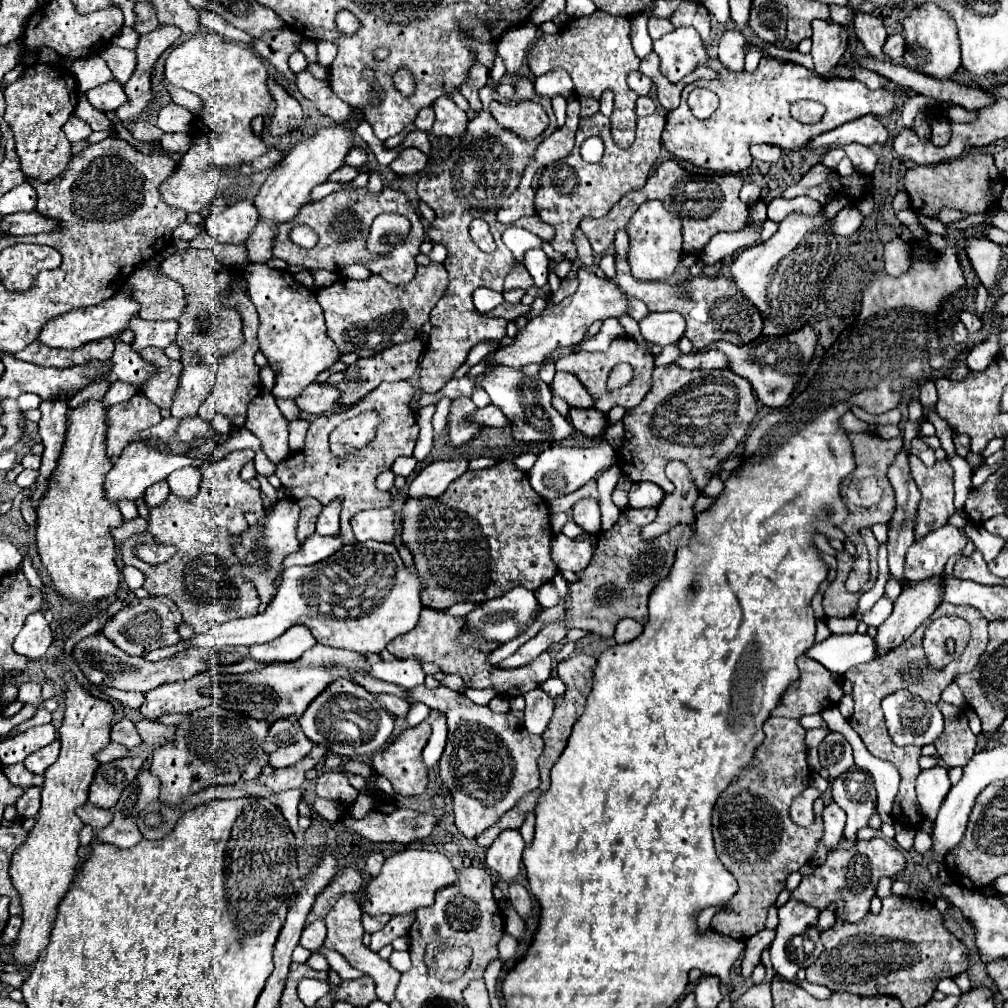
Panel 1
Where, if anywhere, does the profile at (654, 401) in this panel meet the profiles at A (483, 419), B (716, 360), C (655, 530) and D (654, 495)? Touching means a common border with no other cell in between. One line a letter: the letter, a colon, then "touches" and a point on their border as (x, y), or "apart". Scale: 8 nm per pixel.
A: apart
B: touches (700, 369)
C: touches (672, 481)
D: touches (653, 483)

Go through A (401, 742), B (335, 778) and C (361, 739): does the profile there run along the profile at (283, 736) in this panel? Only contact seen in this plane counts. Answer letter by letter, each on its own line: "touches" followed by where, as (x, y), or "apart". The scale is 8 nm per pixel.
A: apart
B: apart
C: touches (305, 734)

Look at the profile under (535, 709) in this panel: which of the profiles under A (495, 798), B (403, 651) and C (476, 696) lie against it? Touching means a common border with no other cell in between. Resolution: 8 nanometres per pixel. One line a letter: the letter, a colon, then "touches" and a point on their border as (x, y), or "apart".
A: touches (530, 731)
B: touches (530, 689)
C: apart

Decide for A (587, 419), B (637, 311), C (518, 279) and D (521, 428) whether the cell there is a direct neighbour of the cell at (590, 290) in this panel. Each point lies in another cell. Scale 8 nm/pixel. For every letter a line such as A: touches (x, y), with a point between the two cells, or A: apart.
A: apart
B: touches (626, 303)
C: apart
D: touches (513, 368)

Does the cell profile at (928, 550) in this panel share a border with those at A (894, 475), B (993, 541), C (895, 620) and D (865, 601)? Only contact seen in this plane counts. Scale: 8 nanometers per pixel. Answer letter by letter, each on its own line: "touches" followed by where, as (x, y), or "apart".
A: touches (904, 560)
B: touches (964, 532)
C: touches (927, 578)
D: apart

